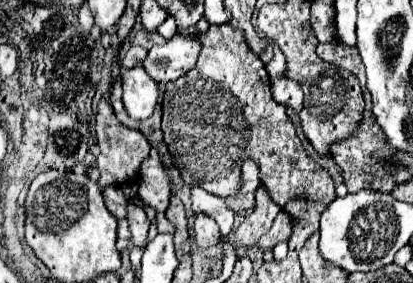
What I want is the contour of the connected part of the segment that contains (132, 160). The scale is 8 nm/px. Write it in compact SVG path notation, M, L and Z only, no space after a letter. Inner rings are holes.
M102 99L100 105L98 105L96 139L98 139L98 147L100 147L100 155L98 155L96 163L98 163L98 169L100 169L100 185L102 185L102 189L106 189L106 185L120 187L124 183L136 183L138 169L140 169L142 161L150 155L150 143L146 141L146 137L140 131L128 129L126 125L122 125L116 119L108 99Z

